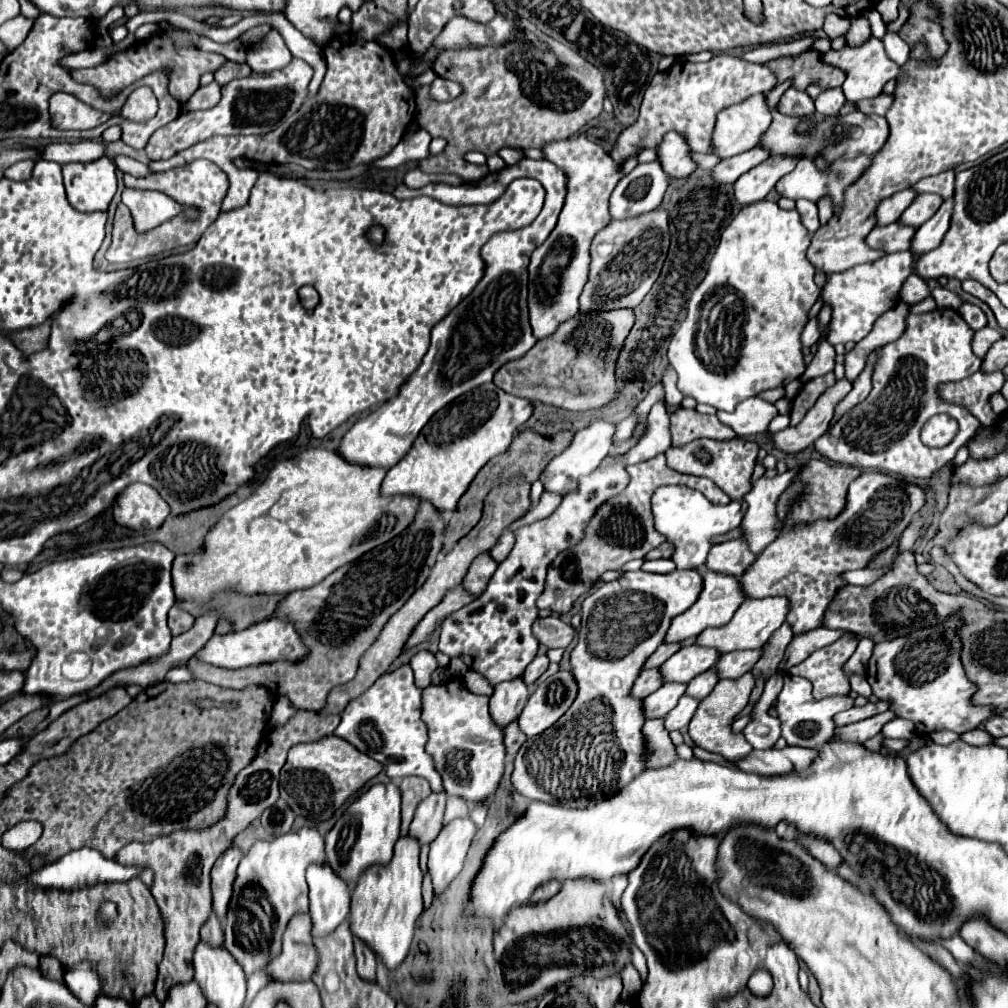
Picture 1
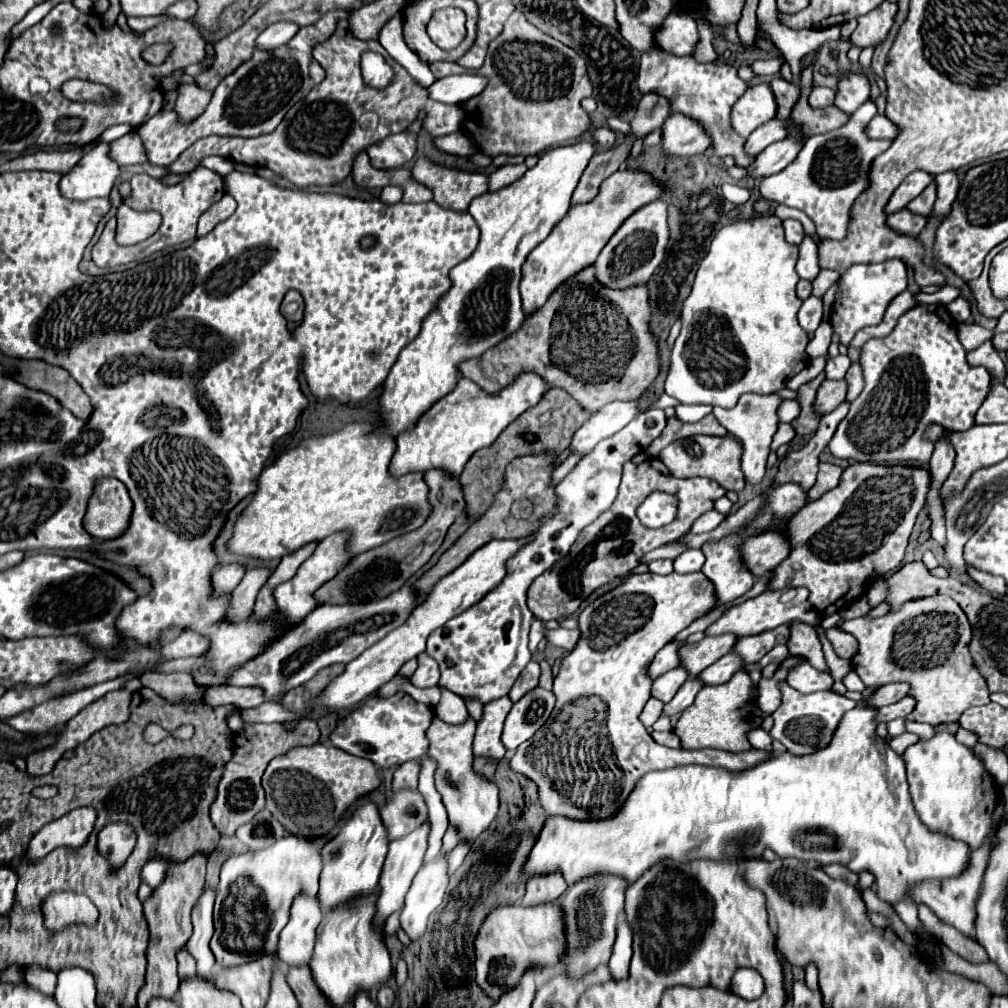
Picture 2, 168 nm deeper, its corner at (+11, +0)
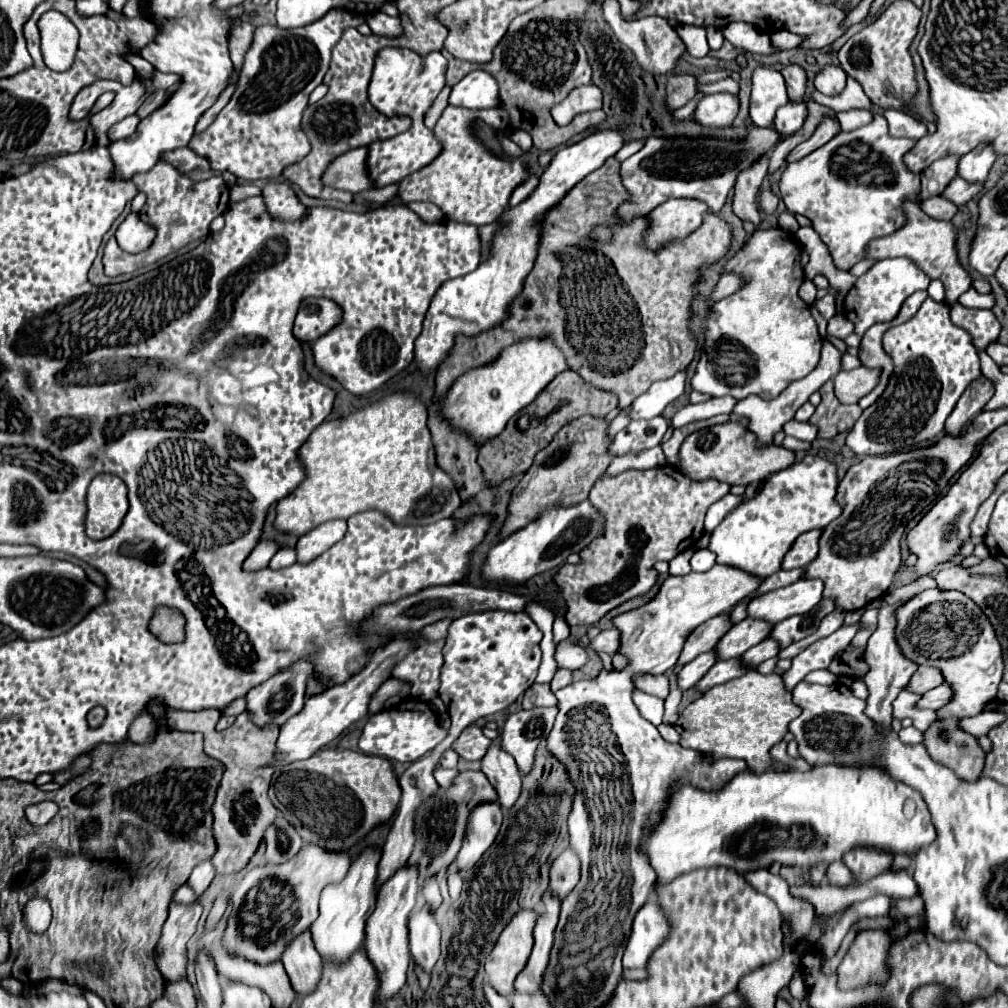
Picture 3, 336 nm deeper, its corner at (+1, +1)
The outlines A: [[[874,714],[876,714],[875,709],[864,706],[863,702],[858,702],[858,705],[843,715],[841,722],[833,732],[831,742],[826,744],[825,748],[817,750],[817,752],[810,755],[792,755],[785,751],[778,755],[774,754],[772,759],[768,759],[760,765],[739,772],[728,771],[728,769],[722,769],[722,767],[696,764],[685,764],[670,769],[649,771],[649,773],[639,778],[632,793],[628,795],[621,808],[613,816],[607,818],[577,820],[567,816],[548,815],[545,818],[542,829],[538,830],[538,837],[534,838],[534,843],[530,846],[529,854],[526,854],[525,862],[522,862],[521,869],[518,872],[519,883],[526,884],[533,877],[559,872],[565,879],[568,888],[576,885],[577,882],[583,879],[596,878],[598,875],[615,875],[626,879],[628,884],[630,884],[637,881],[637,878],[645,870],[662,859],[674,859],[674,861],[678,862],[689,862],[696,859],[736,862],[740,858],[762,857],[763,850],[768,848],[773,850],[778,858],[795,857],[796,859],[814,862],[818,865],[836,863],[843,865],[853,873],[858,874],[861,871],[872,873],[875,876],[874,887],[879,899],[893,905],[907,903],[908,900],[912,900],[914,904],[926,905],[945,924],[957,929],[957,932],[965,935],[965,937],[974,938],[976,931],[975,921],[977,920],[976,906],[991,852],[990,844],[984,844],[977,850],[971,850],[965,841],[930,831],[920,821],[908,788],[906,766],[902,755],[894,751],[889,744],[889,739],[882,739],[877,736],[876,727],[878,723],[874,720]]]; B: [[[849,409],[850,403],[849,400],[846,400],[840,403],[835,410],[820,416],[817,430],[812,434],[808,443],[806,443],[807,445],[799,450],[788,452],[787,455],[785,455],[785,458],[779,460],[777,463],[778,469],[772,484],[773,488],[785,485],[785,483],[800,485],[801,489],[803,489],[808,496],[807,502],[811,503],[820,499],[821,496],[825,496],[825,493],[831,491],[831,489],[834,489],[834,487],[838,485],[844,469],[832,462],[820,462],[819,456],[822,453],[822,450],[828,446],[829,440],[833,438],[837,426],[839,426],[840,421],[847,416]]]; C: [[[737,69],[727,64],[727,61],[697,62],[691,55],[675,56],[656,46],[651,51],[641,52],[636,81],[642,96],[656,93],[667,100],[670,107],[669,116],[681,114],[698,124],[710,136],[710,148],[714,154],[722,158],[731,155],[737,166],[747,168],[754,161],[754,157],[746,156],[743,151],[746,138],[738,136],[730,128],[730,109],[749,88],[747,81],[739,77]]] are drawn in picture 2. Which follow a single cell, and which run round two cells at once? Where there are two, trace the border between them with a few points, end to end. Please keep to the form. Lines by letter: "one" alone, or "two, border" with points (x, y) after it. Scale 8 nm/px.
A: two, border (972, 850), (968, 864), (960, 875), (941, 880), (922, 880), (911, 889), (912, 899)
B: two, border (820, 462), (817, 465), (815, 481), (808, 489), (808, 492)
C: one

